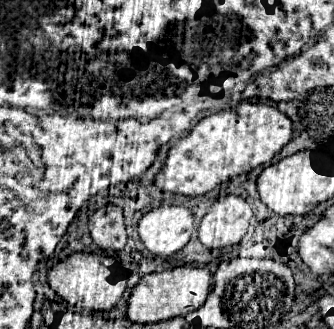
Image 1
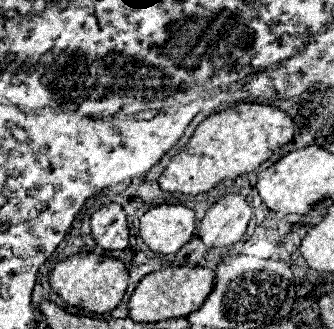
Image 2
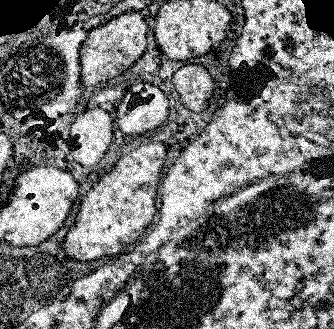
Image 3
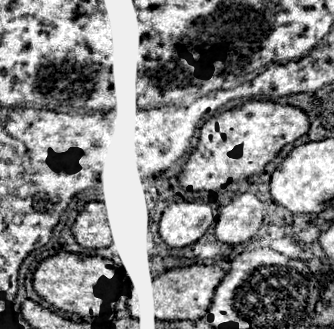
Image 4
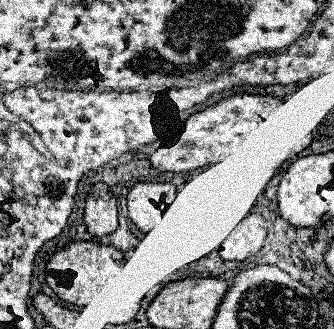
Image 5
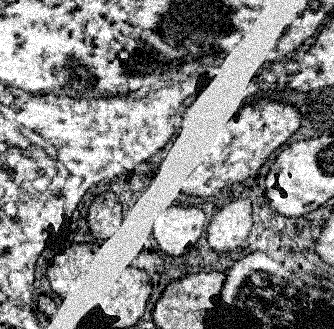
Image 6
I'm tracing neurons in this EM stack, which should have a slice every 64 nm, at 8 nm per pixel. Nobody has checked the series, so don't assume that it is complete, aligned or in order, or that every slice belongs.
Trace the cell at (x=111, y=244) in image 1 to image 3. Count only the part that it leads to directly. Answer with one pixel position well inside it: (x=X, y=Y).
(x=194, y=87)

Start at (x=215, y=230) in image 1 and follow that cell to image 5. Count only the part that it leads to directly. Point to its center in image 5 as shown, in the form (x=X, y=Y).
(x=245, y=240)

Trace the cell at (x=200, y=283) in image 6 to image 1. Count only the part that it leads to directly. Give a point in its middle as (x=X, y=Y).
(x=176, y=292)

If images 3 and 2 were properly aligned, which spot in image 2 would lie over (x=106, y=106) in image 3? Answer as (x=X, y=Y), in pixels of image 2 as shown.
(x=200, y=243)

